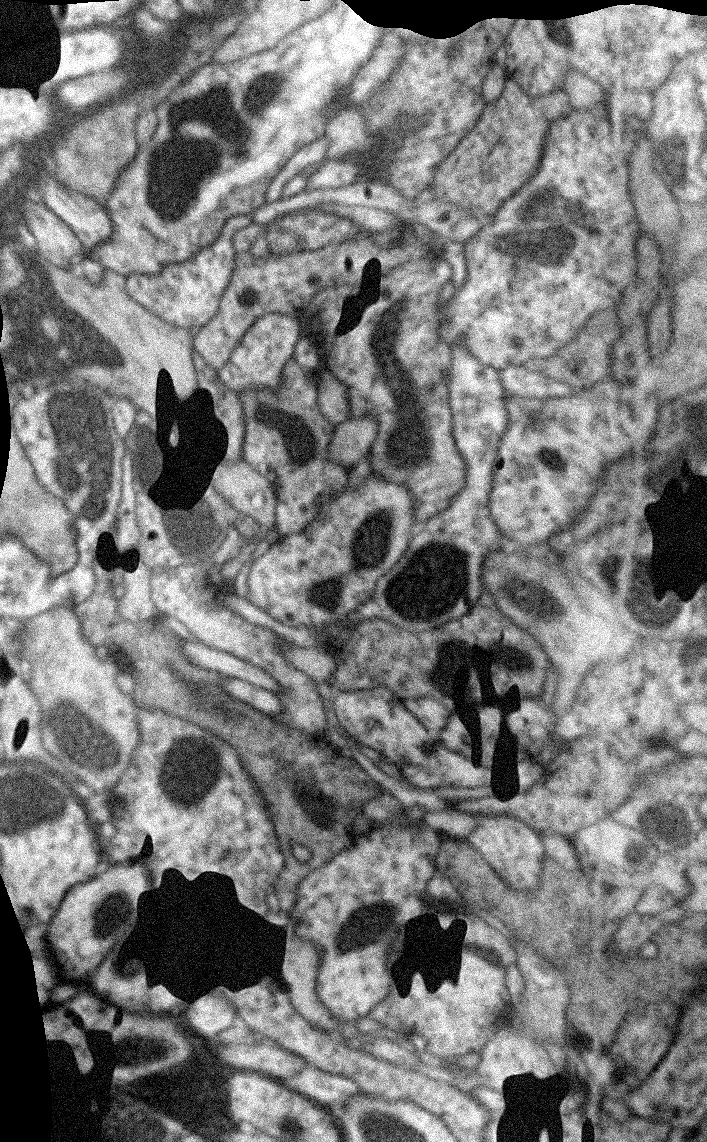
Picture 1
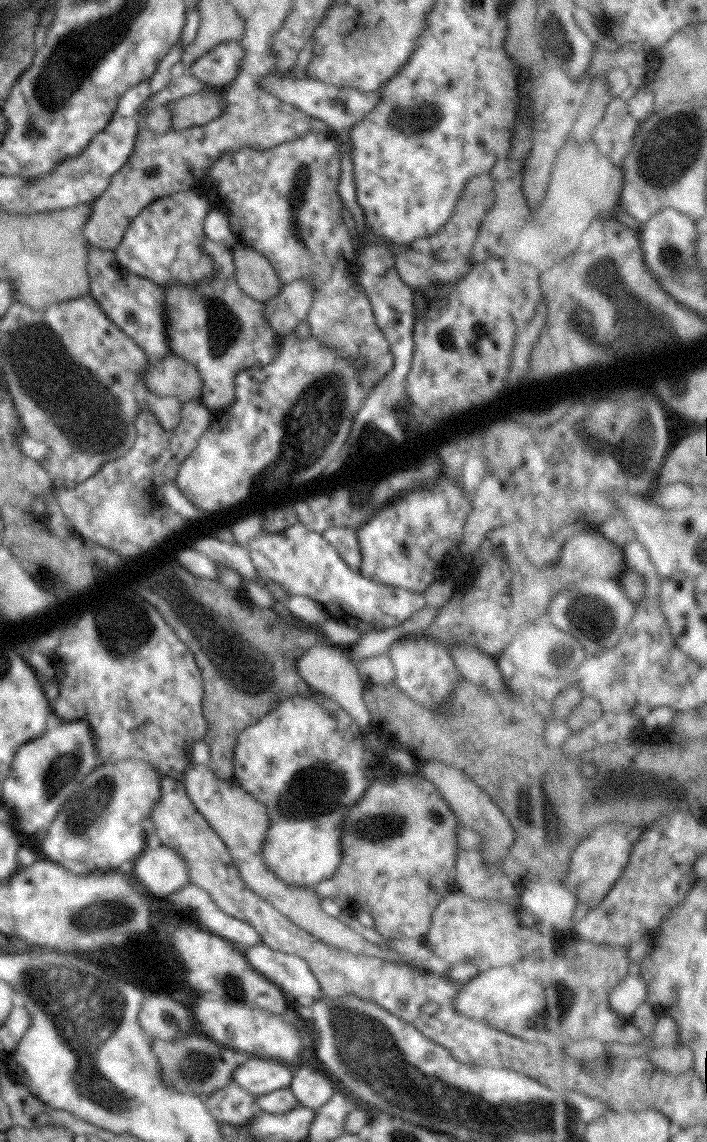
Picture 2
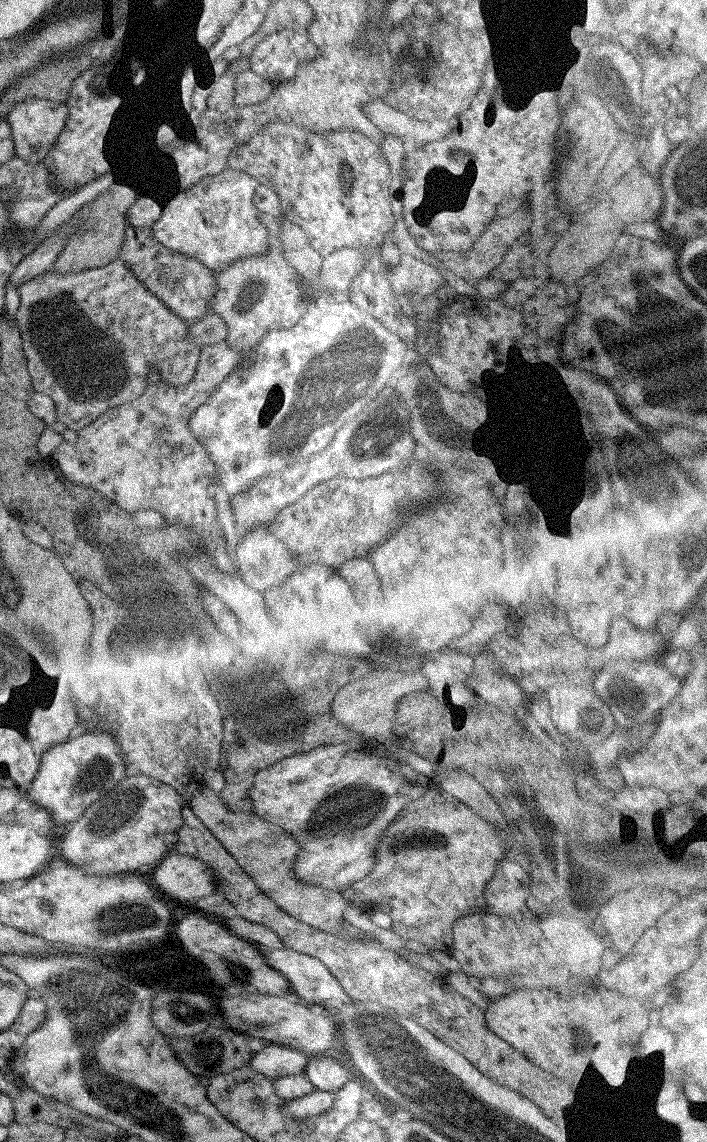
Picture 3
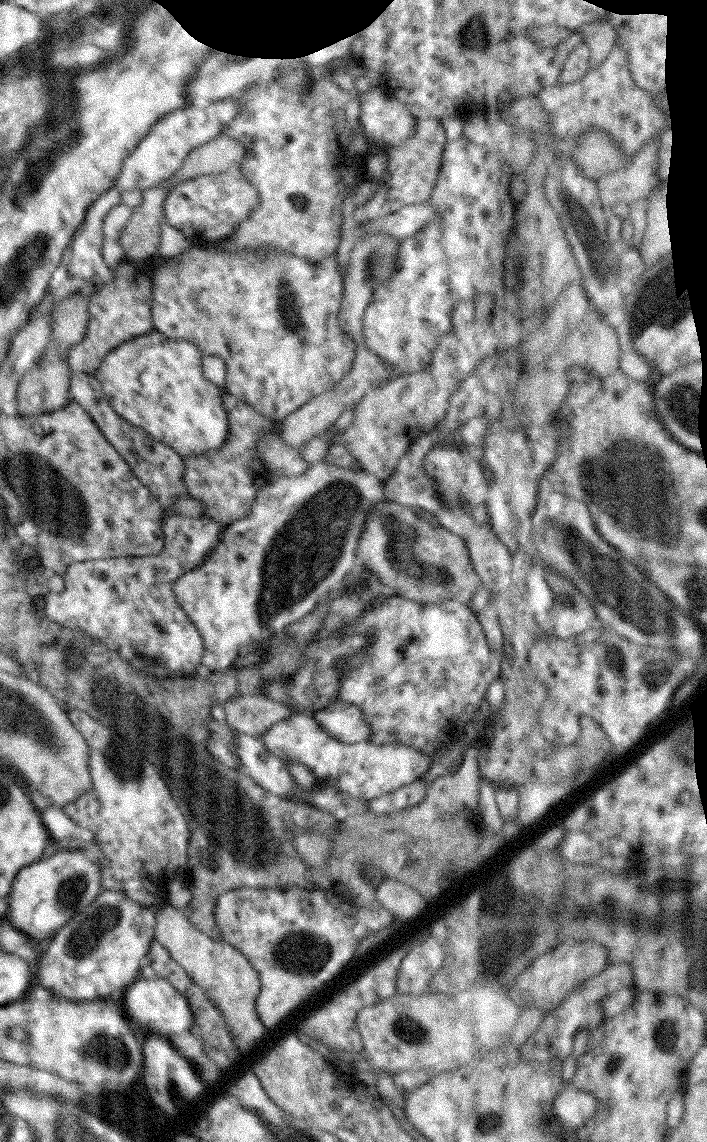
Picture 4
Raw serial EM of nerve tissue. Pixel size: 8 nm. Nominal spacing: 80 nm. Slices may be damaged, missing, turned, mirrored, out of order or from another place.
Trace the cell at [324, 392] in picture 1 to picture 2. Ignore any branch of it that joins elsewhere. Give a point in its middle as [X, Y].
[255, 277]

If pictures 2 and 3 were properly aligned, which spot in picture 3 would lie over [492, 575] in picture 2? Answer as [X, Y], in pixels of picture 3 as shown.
[536, 624]

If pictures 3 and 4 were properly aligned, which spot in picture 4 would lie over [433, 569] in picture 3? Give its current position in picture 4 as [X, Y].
[414, 702]

